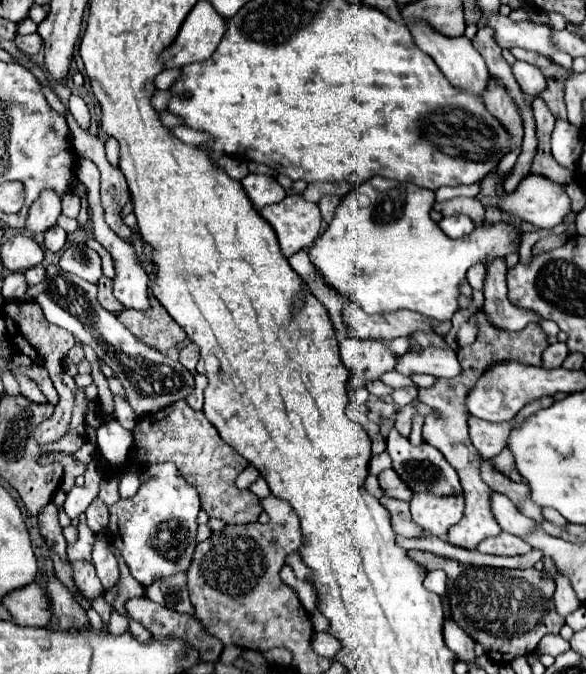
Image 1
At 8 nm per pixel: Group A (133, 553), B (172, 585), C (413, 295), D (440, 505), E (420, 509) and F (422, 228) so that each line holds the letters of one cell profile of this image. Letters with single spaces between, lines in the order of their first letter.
A
B
C F
D E

